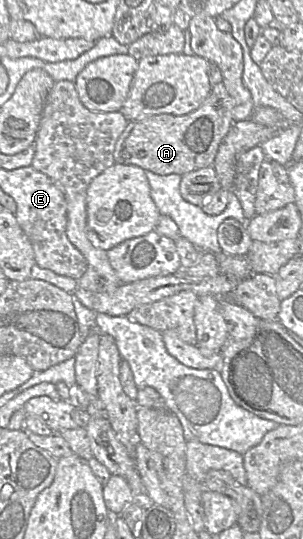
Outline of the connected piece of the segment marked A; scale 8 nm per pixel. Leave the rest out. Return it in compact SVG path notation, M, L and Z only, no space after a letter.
M220 82L211 88L196 110L186 115L162 113L128 121L116 141L114 162L138 166L159 175L183 175L213 166L218 147L233 123L233 99Z

